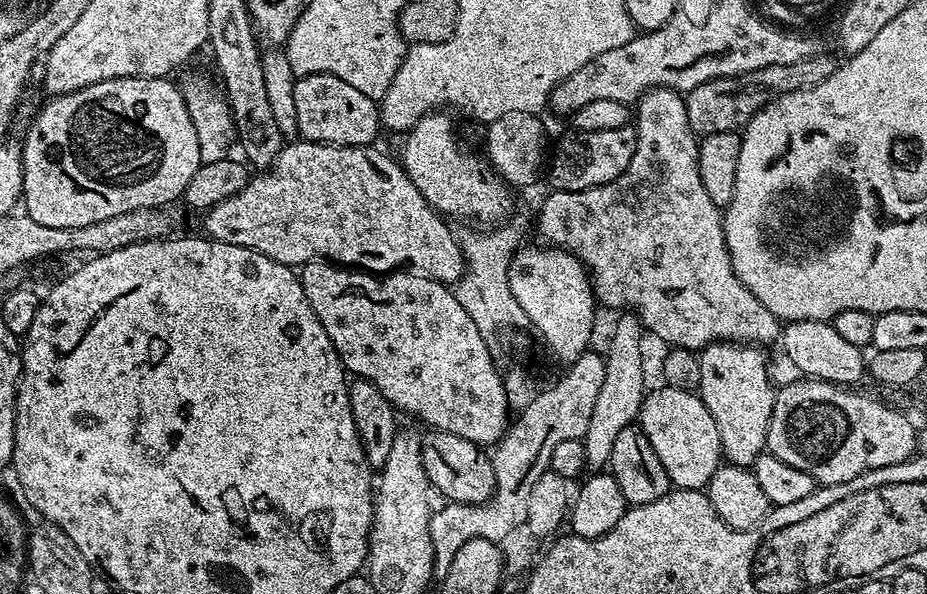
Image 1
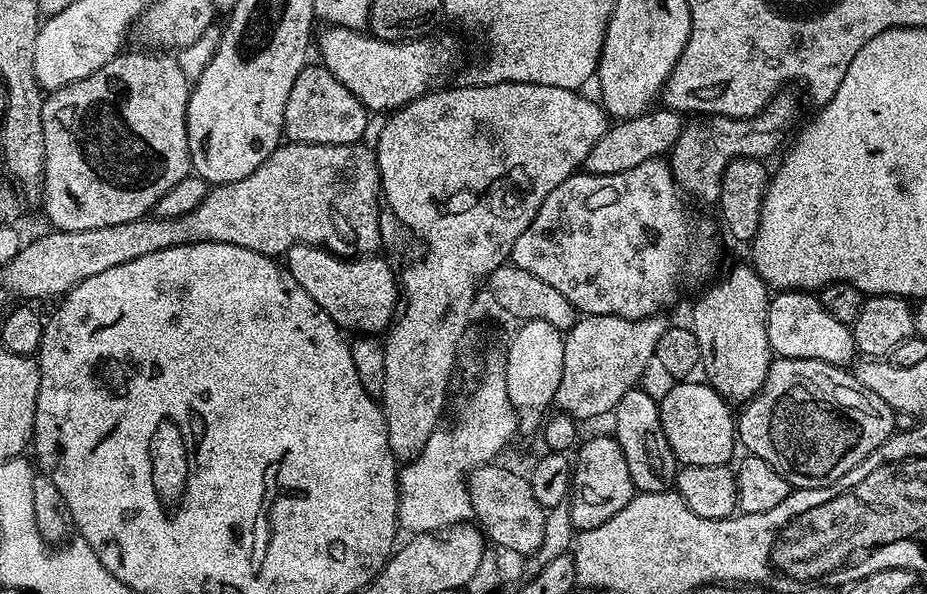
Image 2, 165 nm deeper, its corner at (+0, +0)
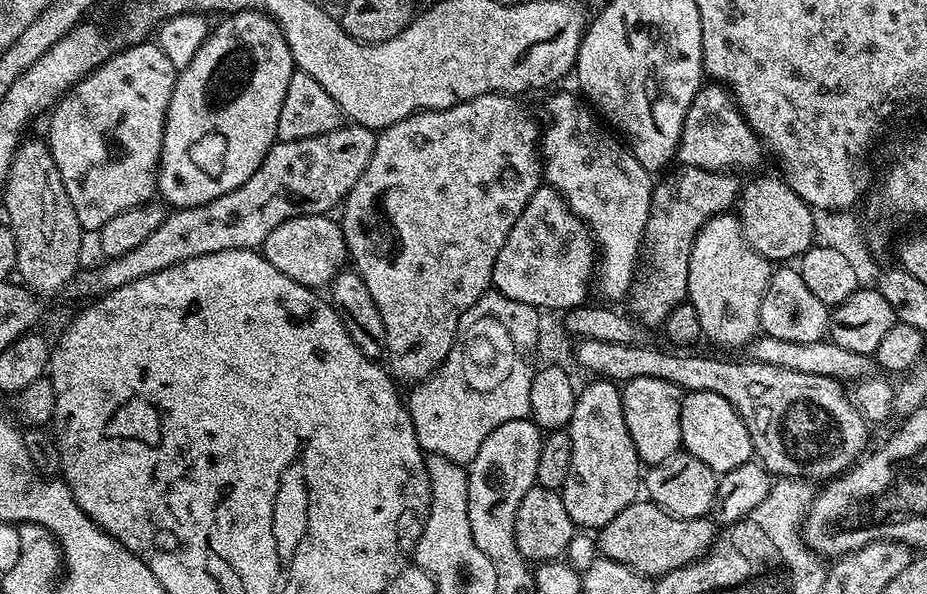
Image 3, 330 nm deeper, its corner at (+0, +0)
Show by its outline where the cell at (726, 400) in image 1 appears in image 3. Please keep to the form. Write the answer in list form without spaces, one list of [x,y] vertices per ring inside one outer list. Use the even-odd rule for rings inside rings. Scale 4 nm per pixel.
[[[739,215],[710,218],[694,238],[694,250],[690,250],[687,299],[697,311],[703,339],[720,348],[747,349],[760,332],[762,298],[773,271],[770,261],[746,242]]]

